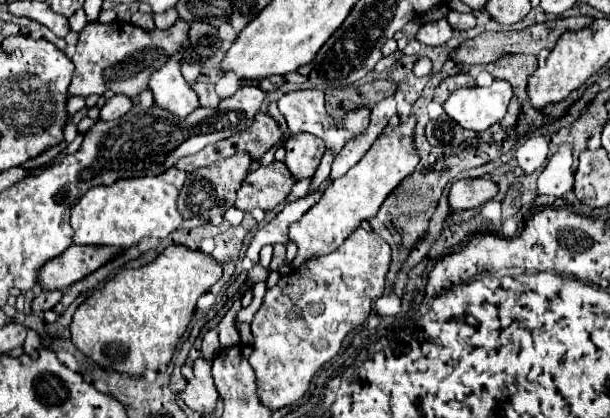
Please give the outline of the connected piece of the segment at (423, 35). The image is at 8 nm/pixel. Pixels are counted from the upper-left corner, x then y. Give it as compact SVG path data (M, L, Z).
M445 18L435 20L435 22L427 22L417 32L417 40L421 44L427 44L427 46L443 46L451 38L453 38L453 28L449 26L449 22Z

